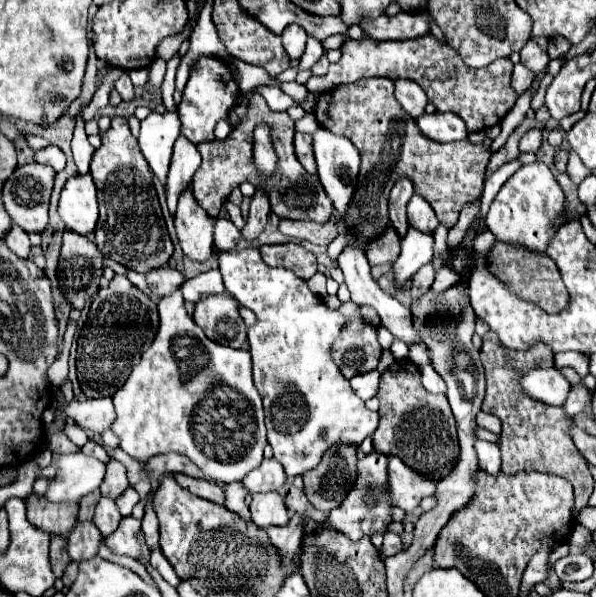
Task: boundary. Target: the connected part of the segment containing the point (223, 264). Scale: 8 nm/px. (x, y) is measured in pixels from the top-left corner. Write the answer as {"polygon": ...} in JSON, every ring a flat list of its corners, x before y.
{"polygon":[[256,246,240,252,220,252,220,272,224,276,226,290,240,302,240,306,250,308,258,318,256,332,248,332,248,344,254,362,254,382,264,402,268,444,274,450,274,458,284,466,284,472,294,478,316,468,332,446,360,446,362,440,376,430,378,412,368,410,354,394,350,382,344,378,330,354,334,340,338,338,340,330,350,324,350,318,342,316,338,310,330,310,322,298,310,292,306,280,298,278,290,270,266,266]]}

